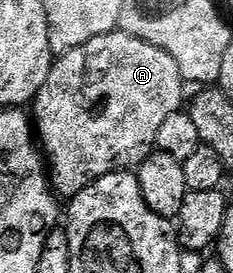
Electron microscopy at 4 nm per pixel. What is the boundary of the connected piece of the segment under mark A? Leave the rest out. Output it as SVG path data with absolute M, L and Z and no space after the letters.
M114 32L95 36L95 40L87 40L87 44L60 55L47 76L47 84L43 84L31 103L35 134L54 191L68 200L115 170L140 166L149 154L154 153L159 128L167 121L167 116L182 109L185 89L187 83L181 77L179 64L175 64L163 48L155 48L155 44L147 44L147 40L139 40L130 34Z

